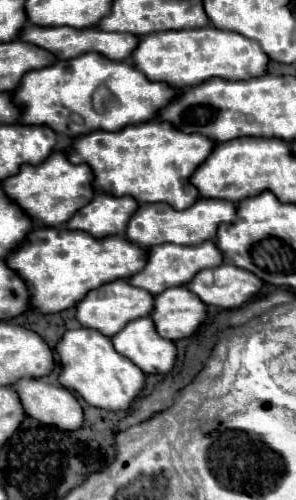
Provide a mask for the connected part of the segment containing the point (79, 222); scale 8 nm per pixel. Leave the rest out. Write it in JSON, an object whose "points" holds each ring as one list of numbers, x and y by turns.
{"points":[[98,192,84,208,80,208,70,220,70,230,84,230,94,238,106,238,112,234,122,234,130,212,138,208,138,202,132,196,102,196]]}

